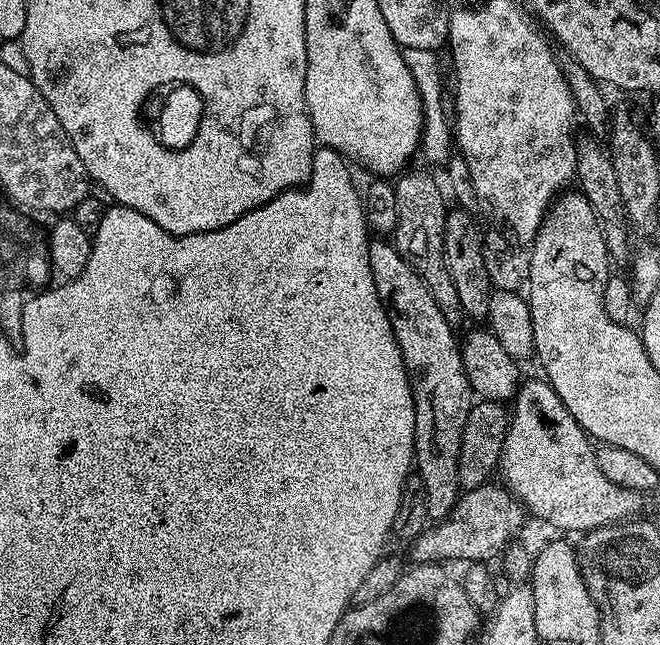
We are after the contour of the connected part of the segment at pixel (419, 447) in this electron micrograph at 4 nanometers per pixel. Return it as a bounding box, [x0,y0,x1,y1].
[368,238,474,522]

